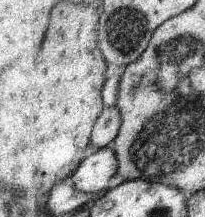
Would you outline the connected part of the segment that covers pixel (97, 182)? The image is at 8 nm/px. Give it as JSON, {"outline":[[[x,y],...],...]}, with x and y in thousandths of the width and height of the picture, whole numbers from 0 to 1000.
{"outline":[[[556,673],[463,691],[351,806],[366,862],[429,894],[541,866],[541,825],[585,797],[585,733]]]}

